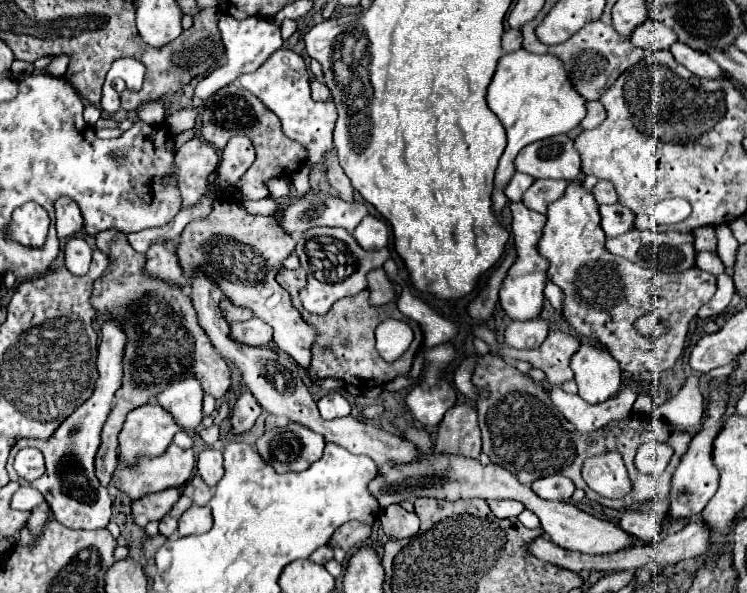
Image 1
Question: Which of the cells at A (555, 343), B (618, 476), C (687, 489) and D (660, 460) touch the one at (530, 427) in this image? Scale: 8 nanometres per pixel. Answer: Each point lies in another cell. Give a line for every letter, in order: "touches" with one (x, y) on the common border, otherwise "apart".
A: touches (501, 356)
B: touches (598, 453)
C: touches (676, 467)
D: touches (667, 464)

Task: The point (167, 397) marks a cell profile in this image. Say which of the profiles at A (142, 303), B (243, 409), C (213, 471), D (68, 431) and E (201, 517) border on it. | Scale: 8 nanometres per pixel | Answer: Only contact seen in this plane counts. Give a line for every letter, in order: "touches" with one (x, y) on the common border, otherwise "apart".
A: touches (197, 379)
B: apart
C: apart
D: apart
E: apart

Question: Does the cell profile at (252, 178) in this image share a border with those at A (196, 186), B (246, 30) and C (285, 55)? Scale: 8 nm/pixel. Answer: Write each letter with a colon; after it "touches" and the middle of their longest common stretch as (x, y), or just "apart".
A: touches (209, 143)
B: touches (219, 90)
C: touches (277, 117)

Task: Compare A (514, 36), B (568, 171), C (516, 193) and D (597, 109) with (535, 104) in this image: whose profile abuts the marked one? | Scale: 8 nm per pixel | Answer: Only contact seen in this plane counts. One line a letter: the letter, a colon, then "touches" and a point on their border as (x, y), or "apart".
A: touches (512, 51)
B: touches (531, 143)
C: touches (506, 185)
D: touches (585, 114)

